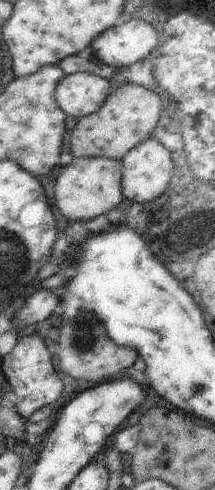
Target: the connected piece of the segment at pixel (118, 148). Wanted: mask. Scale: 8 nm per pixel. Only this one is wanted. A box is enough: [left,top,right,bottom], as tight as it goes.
[70,84,163,160]

